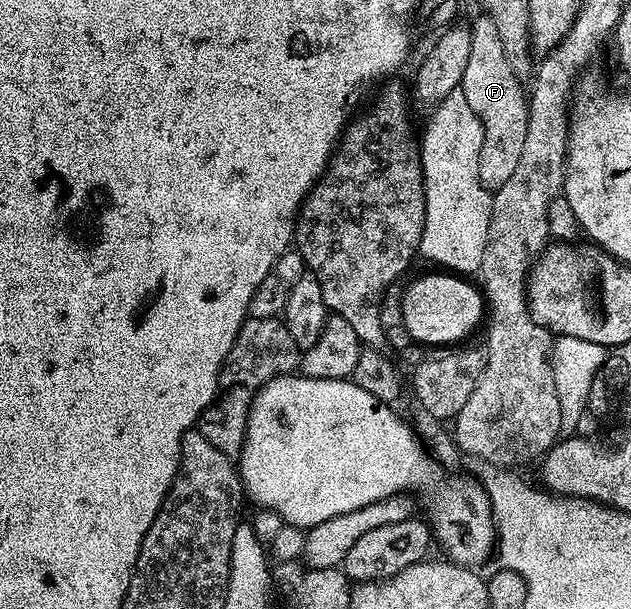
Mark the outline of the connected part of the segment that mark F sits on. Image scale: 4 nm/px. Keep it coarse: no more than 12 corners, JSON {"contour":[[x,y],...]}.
{"contour":[[493,21],[469,30],[461,90],[483,126],[479,179],[505,185],[529,99]]}

